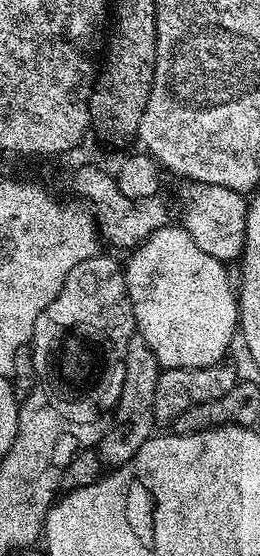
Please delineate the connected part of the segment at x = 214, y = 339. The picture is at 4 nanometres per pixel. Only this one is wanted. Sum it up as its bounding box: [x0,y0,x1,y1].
[124,225,239,369]

